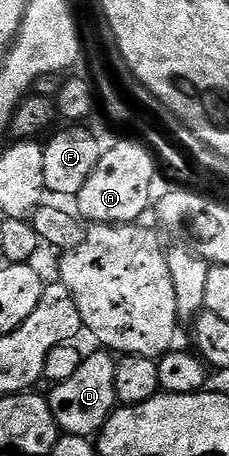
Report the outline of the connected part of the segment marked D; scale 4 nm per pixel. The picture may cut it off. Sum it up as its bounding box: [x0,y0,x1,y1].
[48,350,118,437]

